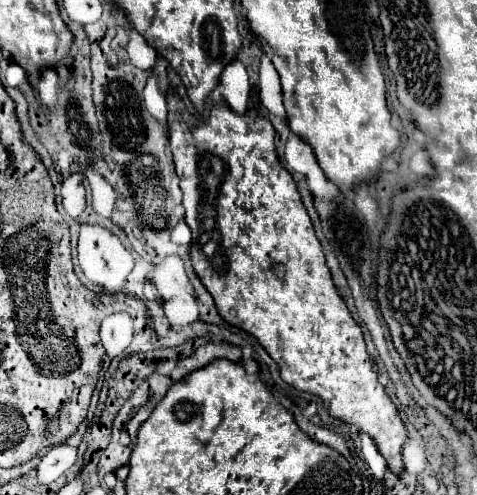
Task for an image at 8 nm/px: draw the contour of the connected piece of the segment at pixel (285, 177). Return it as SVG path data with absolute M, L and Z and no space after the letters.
M168 91L168 135L176 175L180 177L180 189L184 193L184 219L192 231L192 267L214 297L220 317L252 333L278 363L280 375L288 385L322 397L332 417L368 433L386 457L388 467L398 475L402 471L400 451L406 443L406 427L380 385L378 373L372 369L362 329L352 319L332 283L320 241L314 235L296 183L278 161L272 123L262 115L240 115L226 103L216 103L210 115L194 125L194 115L184 109L182 99L174 91Z

